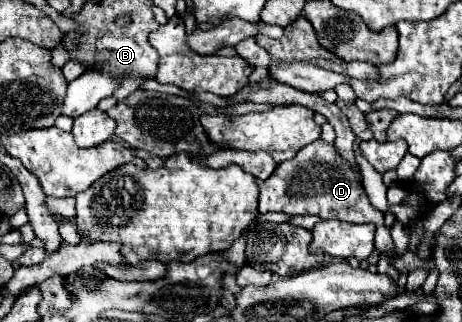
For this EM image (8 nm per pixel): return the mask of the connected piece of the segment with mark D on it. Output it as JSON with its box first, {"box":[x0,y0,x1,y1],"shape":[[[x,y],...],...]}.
{"box":[258,139,394,255],"shape":[[[322,139],[302,147],[290,161],[280,163],[272,177],[260,181],[258,211],[280,211],[286,215],[318,215],[320,219],[338,219],[348,223],[374,223],[375,247],[384,255],[394,251],[390,227],[384,223],[384,213],[372,207],[362,187],[362,175],[344,157],[340,157],[334,143],[326,143]]]}

